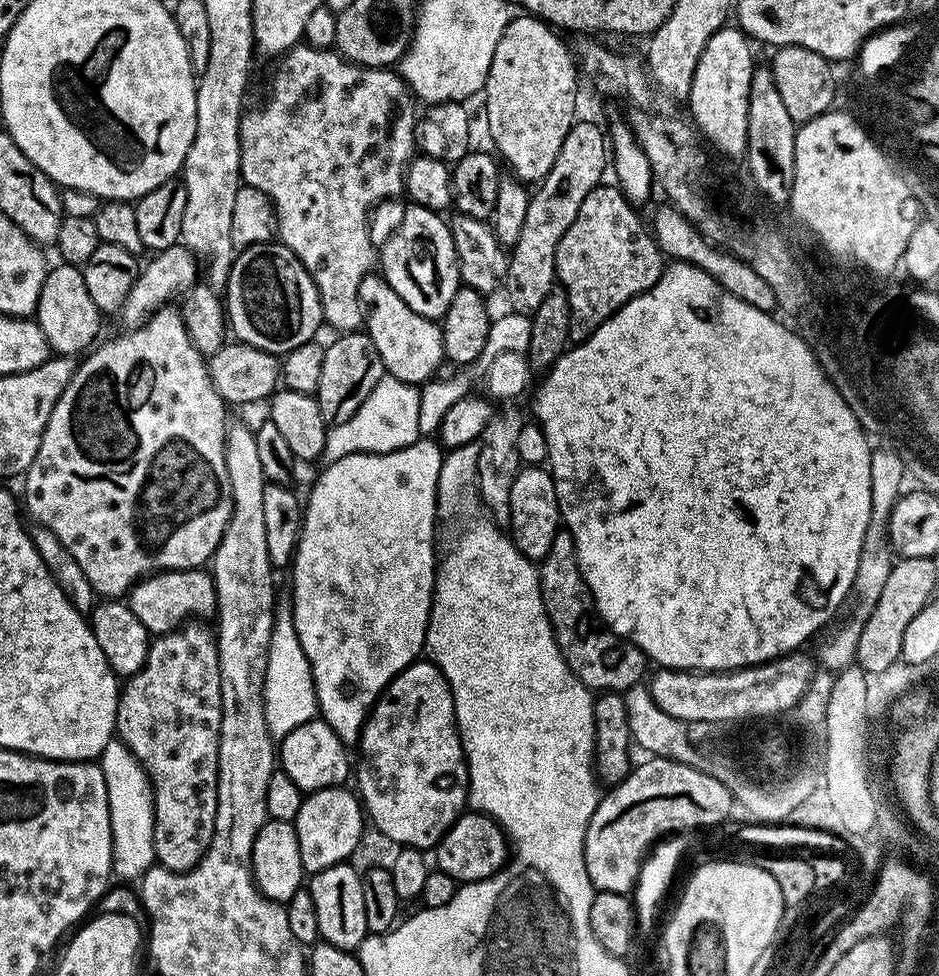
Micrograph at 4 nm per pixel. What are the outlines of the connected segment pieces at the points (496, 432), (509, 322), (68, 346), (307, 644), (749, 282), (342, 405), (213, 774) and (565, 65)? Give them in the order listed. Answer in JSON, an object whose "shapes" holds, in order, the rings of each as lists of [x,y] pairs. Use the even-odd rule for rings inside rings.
{"shapes":[[[[514,404],[503,405],[493,411],[490,422],[481,432],[481,447],[476,467],[477,493],[481,505],[489,514],[492,523],[500,531],[509,531],[510,522],[510,487],[514,484],[522,465],[518,454],[518,435],[526,423],[526,416],[514,407]]],[[[514,311],[505,313],[500,318],[495,317],[492,320],[492,326],[487,334],[486,345],[482,348],[482,354],[479,355],[479,358],[470,364],[455,369],[456,372],[450,378],[444,380],[434,378],[421,387],[418,421],[421,435],[432,436],[439,431],[442,418],[446,416],[446,412],[450,410],[451,406],[454,406],[454,403],[471,395],[474,384],[485,379],[493,360],[498,354],[504,354],[504,352],[527,353],[530,344],[531,317],[520,315]]],[[[60,262],[57,265],[57,268],[56,265],[49,267],[48,276],[42,282],[42,294],[38,298],[34,319],[38,326],[42,326],[48,347],[56,356],[76,358],[97,343],[102,313],[98,306],[94,306],[90,290],[86,290],[83,271],[74,264]]],[[[419,438],[407,448],[396,452],[358,452],[327,465],[325,472],[317,475],[316,483],[312,485],[312,493],[307,503],[303,505],[303,528],[292,557],[290,572],[292,572],[292,621],[298,634],[298,642],[302,642],[302,650],[310,662],[310,670],[316,687],[316,707],[319,715],[338,734],[345,746],[352,746],[359,741],[360,731],[368,721],[368,713],[380,699],[380,695],[388,688],[388,684],[402,670],[406,670],[425,651],[426,630],[432,613],[432,595],[436,592],[436,570],[438,567],[438,552],[436,556],[436,487],[438,474],[442,470],[445,453],[441,445],[432,438]]],[[[670,204],[663,205],[655,212],[652,224],[650,220],[650,226],[656,244],[665,257],[676,262],[695,265],[696,268],[700,268],[714,277],[726,291],[749,302],[758,310],[773,313],[777,309],[777,300],[772,288],[754,272],[752,267],[737,259],[732,253],[714,247],[677,209]]],[[[367,331],[346,332],[335,338],[337,340],[324,349],[322,379],[314,394],[324,423],[329,426],[347,422],[354,417],[379,380],[386,375],[382,354],[378,354],[378,346],[374,346]]],[[[192,622],[175,632],[157,635],[148,645],[148,658],[142,666],[142,670],[138,670],[138,674],[127,677],[120,693],[120,705],[116,711],[116,732],[119,739],[143,764],[145,772],[148,773],[148,781],[152,784],[152,805],[154,806],[152,856],[159,867],[169,868],[172,872],[190,871],[206,854],[206,850],[210,846],[210,838],[214,838],[214,822],[218,810],[218,774],[220,773],[218,746],[220,745],[220,727],[222,726],[222,682],[220,681],[216,637],[211,627],[203,628],[202,625],[204,624],[200,622]]],[[[527,14],[513,15],[505,28],[505,32],[502,34],[502,38],[498,41],[497,50],[494,51],[494,58],[490,62],[489,74],[482,91],[484,112],[488,115],[488,136],[492,139],[493,146],[497,148],[495,151],[498,153],[499,159],[505,165],[508,163],[512,167],[511,175],[521,182],[529,182],[528,180],[539,182],[543,180],[546,174],[550,174],[550,166],[554,166],[554,158],[558,158],[558,150],[562,150],[562,142],[566,142],[566,134],[573,125],[572,115],[574,114],[575,92],[578,85],[578,79],[576,79],[576,74],[578,76],[578,64],[574,59],[573,53],[571,51],[568,53],[567,46],[560,41],[560,36],[561,33],[559,31],[553,30],[537,17]]]]}

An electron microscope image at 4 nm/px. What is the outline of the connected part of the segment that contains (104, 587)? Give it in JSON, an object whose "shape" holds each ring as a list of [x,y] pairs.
{"shape":[[[165,306],[157,308],[147,320],[138,328],[134,328],[123,333],[125,336],[116,336],[113,340],[108,340],[104,345],[101,343],[99,346],[93,347],[79,361],[78,367],[72,373],[72,381],[66,386],[66,390],[62,390],[62,394],[58,398],[58,402],[54,406],[54,410],[50,414],[50,418],[44,427],[44,433],[40,439],[38,446],[38,454],[34,458],[34,462],[30,465],[24,480],[24,500],[22,496],[22,504],[29,512],[30,515],[36,519],[35,523],[39,527],[50,530],[54,534],[58,534],[58,540],[62,542],[62,546],[66,546],[66,550],[70,550],[70,554],[74,554],[74,558],[78,561],[78,566],[82,566],[82,571],[86,574],[86,578],[90,578],[90,582],[94,586],[97,597],[100,598],[124,598],[129,595],[132,588],[135,587],[140,581],[147,579],[150,576],[159,572],[168,571],[186,571],[188,569],[203,569],[205,565],[211,561],[212,556],[218,550],[218,546],[222,542],[222,536],[226,530],[226,526],[232,517],[232,491],[230,490],[230,474],[226,470],[226,454],[224,453],[224,440],[228,436],[228,425],[230,417],[228,417],[229,409],[226,407],[226,401],[216,392],[214,382],[208,373],[208,362],[206,357],[202,355],[196,347],[190,342],[190,338],[186,334],[186,326],[184,320],[175,307]]]}

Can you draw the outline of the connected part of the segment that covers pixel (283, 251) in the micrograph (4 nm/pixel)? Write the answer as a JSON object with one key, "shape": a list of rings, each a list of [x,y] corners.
{"shape":[[[279,242],[255,244],[235,253],[226,285],[226,315],[231,335],[239,343],[277,354],[316,340],[316,331],[324,324],[320,295],[306,266]]]}

